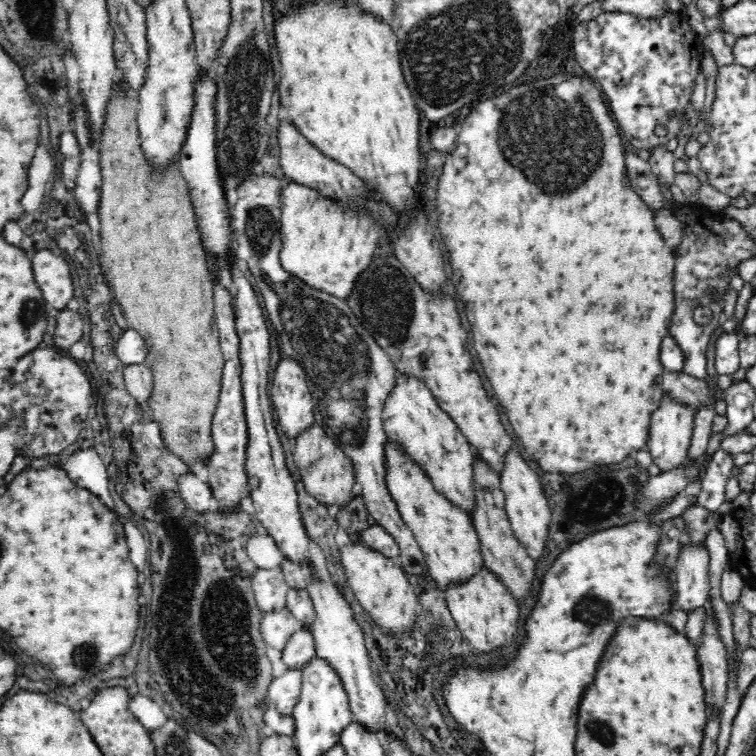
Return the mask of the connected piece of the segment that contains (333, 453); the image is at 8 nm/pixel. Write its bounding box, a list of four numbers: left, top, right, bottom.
[293,422,357,509]

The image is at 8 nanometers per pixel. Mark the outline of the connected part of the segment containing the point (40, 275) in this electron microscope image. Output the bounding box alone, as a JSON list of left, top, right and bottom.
[32,250,74,310]

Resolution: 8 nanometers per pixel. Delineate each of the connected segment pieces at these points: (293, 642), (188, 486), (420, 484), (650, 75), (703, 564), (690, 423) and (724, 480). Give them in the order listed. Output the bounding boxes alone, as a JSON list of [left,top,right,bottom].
[[281,627,314,669],[178,473,219,512],[385,441,483,592],[573,12,705,150],[675,543,711,614],[647,395,696,471],[697,450,733,518]]

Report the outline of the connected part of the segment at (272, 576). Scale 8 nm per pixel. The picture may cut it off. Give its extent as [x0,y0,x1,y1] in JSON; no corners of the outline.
[250,566,290,613]

